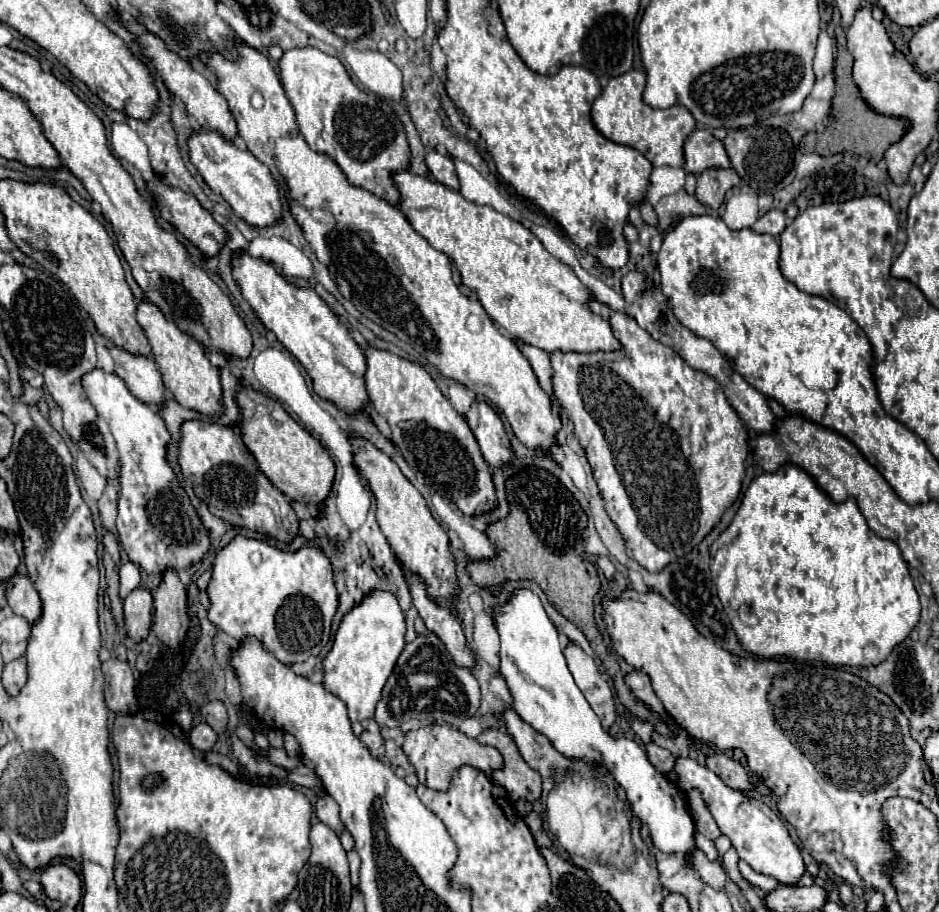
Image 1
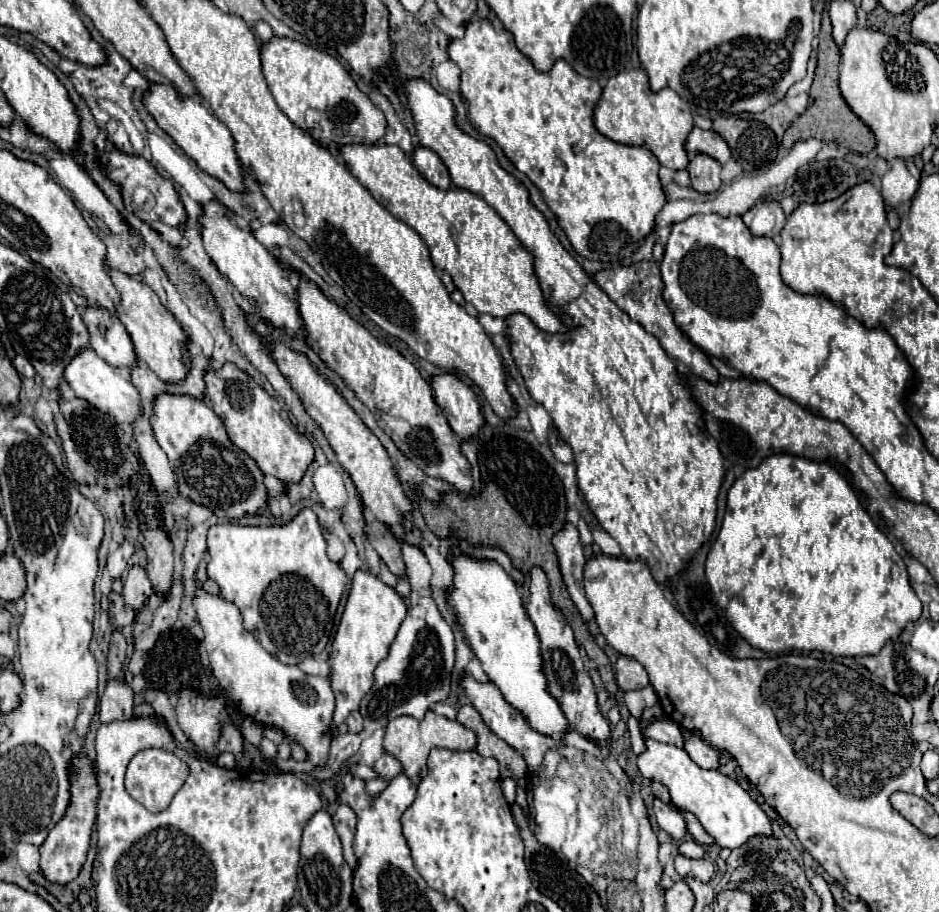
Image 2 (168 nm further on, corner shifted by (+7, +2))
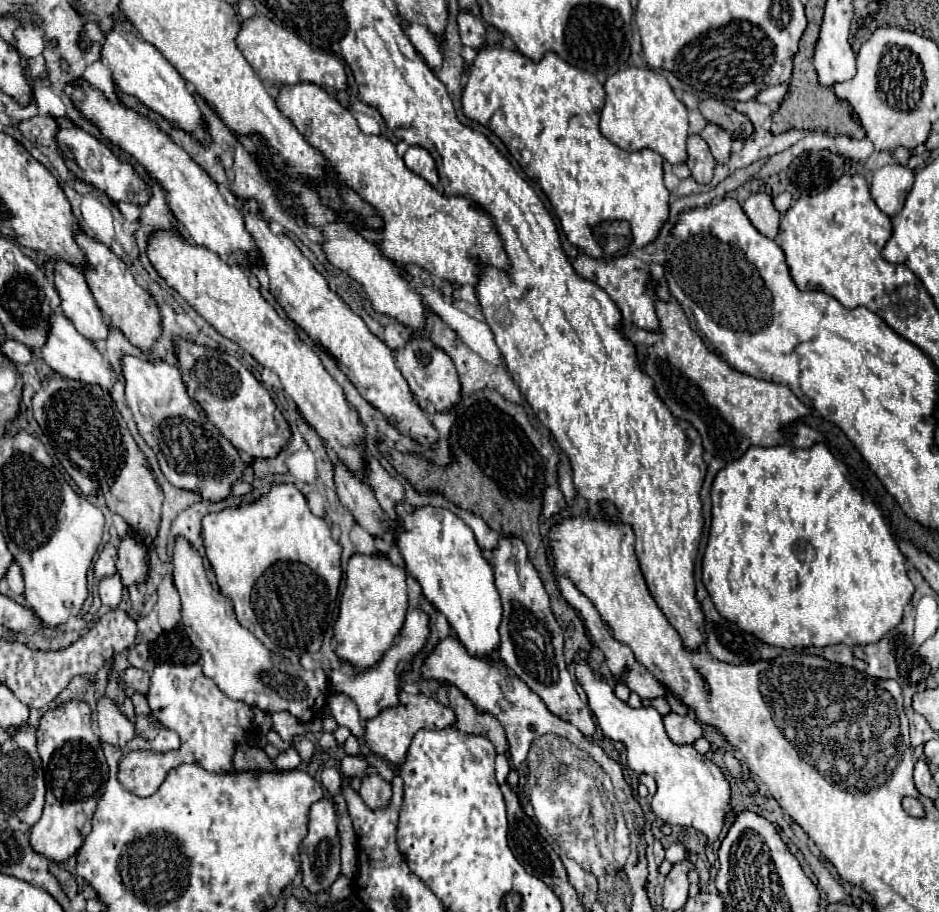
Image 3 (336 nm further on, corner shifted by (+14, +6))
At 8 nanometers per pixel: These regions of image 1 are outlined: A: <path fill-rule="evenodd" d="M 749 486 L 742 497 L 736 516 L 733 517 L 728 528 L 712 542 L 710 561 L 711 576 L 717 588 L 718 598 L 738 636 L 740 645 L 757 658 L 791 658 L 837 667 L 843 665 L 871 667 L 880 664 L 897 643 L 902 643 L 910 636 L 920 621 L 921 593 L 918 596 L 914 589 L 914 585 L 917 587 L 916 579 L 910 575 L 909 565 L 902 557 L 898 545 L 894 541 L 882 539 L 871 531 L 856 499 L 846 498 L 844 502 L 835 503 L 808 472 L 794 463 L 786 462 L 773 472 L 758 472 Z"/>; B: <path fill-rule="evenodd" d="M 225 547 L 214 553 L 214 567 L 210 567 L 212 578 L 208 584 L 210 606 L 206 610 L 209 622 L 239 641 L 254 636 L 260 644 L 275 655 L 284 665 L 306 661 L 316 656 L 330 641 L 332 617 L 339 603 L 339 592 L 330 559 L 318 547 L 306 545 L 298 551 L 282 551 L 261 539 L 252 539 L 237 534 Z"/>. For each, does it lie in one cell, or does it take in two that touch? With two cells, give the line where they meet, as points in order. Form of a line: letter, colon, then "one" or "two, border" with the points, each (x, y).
A: one
B: one

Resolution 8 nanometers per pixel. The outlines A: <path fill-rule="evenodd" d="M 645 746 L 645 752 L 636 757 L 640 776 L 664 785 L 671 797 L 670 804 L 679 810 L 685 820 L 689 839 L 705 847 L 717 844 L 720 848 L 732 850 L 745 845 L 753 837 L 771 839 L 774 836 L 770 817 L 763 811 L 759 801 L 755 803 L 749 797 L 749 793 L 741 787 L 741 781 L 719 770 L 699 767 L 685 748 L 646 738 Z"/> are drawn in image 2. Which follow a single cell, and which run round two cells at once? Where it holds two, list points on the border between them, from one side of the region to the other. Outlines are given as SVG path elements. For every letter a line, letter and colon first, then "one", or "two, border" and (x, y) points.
A: two, border (679, 810), (686, 808), (716, 843)

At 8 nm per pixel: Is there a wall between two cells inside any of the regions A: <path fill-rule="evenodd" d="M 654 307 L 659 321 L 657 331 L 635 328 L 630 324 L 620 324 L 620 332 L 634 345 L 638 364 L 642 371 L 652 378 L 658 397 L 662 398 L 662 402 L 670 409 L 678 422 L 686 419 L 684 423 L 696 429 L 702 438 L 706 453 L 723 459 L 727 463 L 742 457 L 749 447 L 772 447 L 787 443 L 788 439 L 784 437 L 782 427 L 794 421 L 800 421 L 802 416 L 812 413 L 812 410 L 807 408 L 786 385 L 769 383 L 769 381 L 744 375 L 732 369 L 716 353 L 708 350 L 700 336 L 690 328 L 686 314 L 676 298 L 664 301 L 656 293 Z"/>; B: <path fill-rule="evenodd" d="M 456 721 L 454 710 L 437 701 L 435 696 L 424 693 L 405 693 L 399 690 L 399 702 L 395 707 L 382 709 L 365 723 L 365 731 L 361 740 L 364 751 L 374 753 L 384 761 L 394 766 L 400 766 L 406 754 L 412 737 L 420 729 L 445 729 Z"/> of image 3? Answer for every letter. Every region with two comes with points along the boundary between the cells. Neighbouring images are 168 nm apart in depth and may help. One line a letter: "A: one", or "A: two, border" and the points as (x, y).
A: one
B: one

